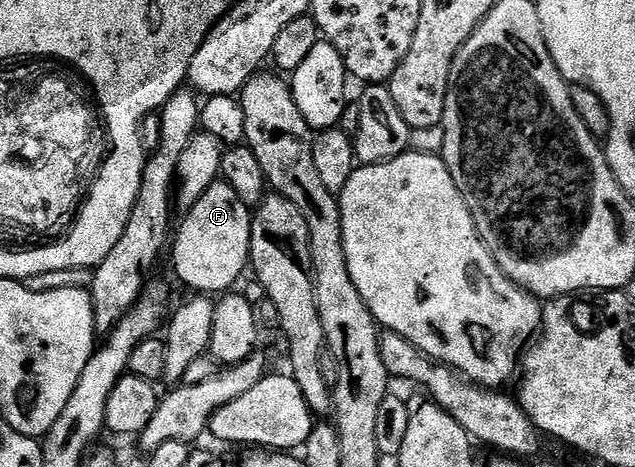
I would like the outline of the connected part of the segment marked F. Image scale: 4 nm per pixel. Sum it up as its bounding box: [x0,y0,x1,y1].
[172,180,252,296]

